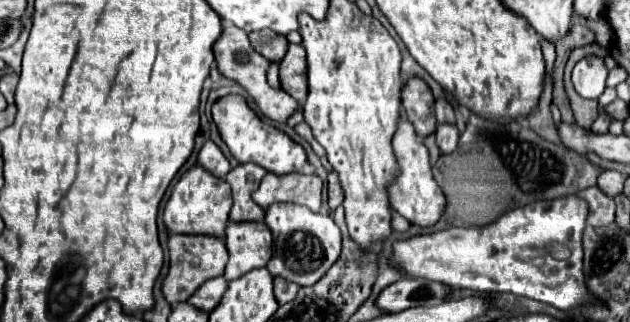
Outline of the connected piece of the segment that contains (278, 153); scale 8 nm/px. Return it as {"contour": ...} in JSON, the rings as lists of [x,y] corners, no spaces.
{"contour":[[[228,94],[222,96],[214,102],[212,106],[212,118],[218,126],[218,132],[222,136],[222,140],[226,142],[226,146],[230,148],[230,154],[238,160],[238,162],[252,162],[258,164],[262,168],[266,168],[272,174],[290,174],[290,172],[300,172],[300,168],[306,164],[306,152],[300,144],[292,142],[284,132],[280,132],[278,128],[264,124],[256,112],[246,104],[244,96],[238,94]]]}

